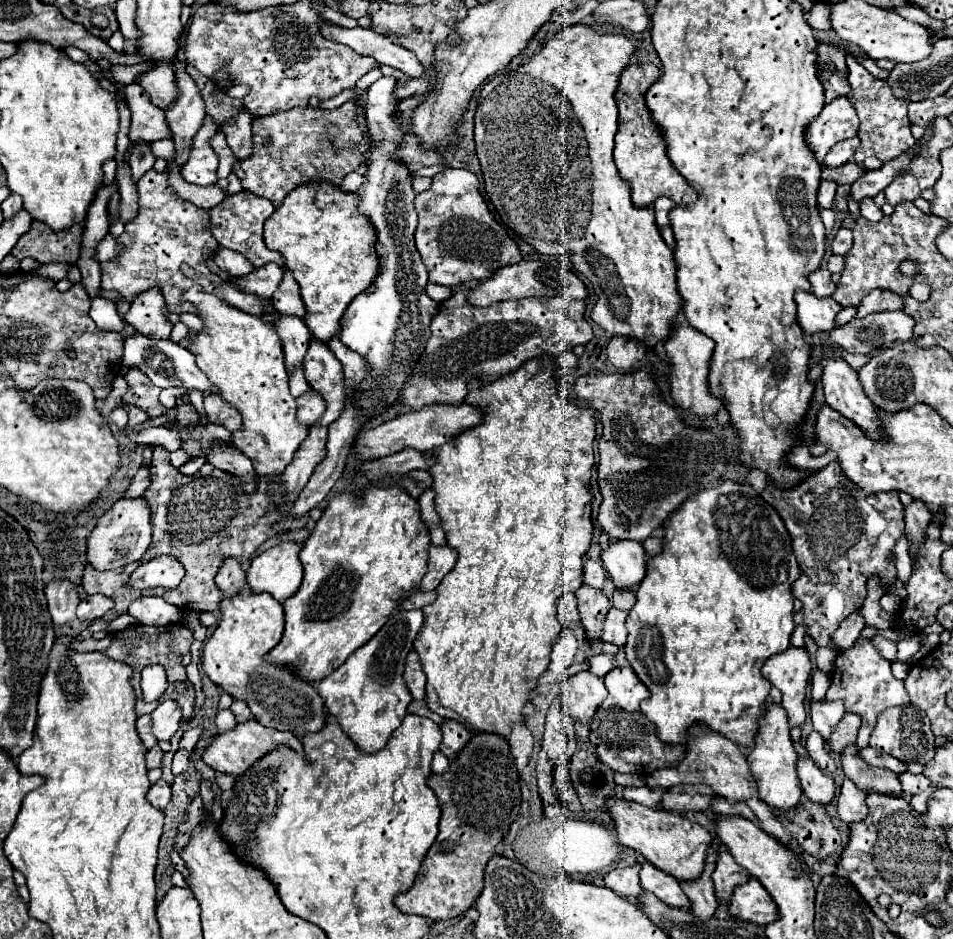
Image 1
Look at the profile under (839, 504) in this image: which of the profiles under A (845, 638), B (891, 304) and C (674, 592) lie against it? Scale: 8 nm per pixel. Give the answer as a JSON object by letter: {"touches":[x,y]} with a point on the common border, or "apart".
{"A":{"touches":[839,624]},"B":"apart","C":{"touches":[790,538]}}

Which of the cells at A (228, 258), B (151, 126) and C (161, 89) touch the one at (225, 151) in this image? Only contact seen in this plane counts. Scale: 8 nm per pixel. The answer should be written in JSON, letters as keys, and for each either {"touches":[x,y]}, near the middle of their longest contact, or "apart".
{"A":"apart","B":"apart","C":"apart"}

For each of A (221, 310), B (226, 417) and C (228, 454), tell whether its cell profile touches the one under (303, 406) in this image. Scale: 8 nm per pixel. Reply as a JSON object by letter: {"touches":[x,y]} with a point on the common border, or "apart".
{"A":{"touches":[298,418]},"B":"apart","C":"apart"}

